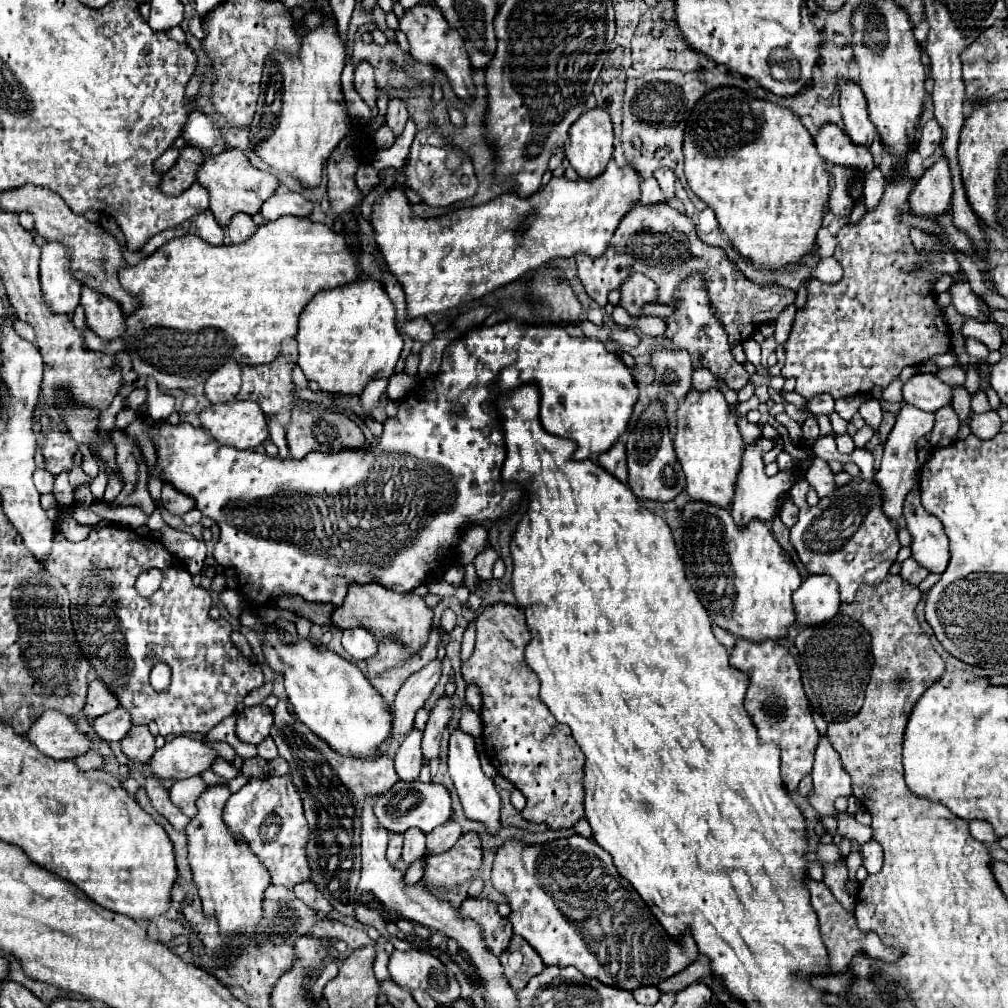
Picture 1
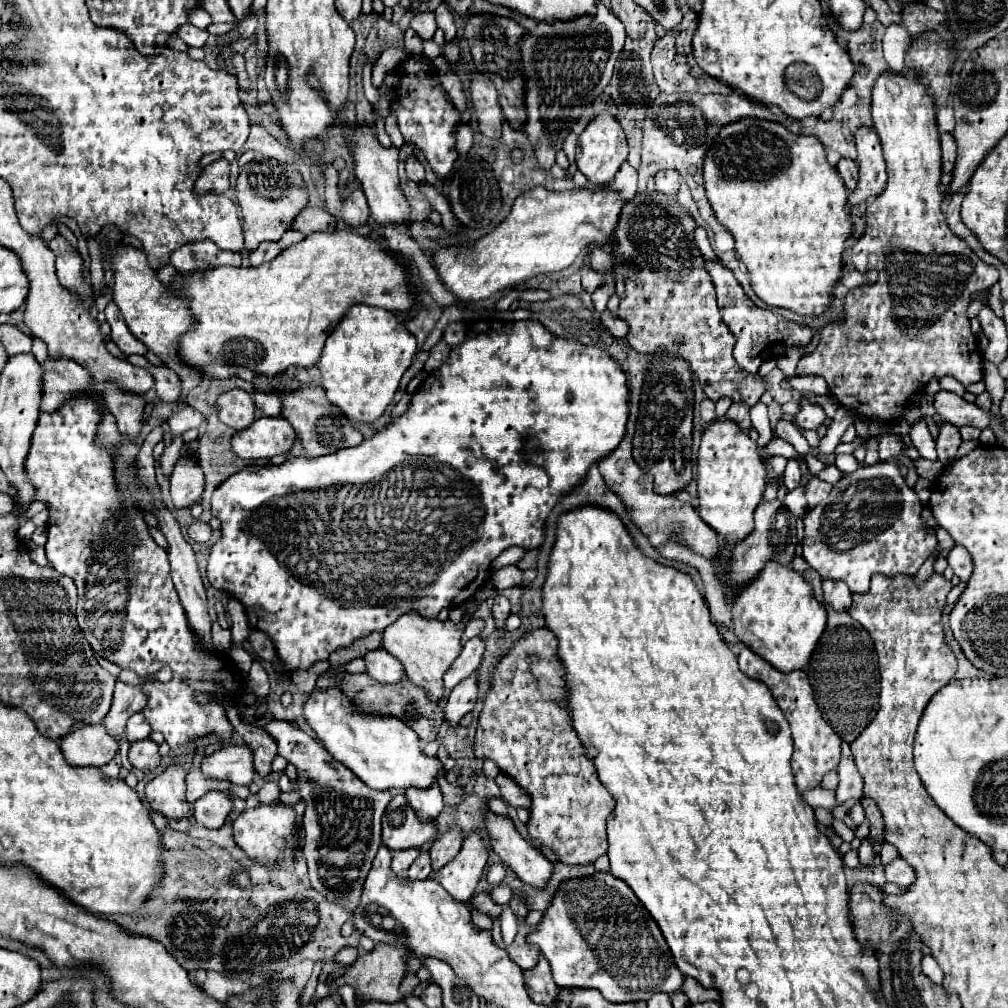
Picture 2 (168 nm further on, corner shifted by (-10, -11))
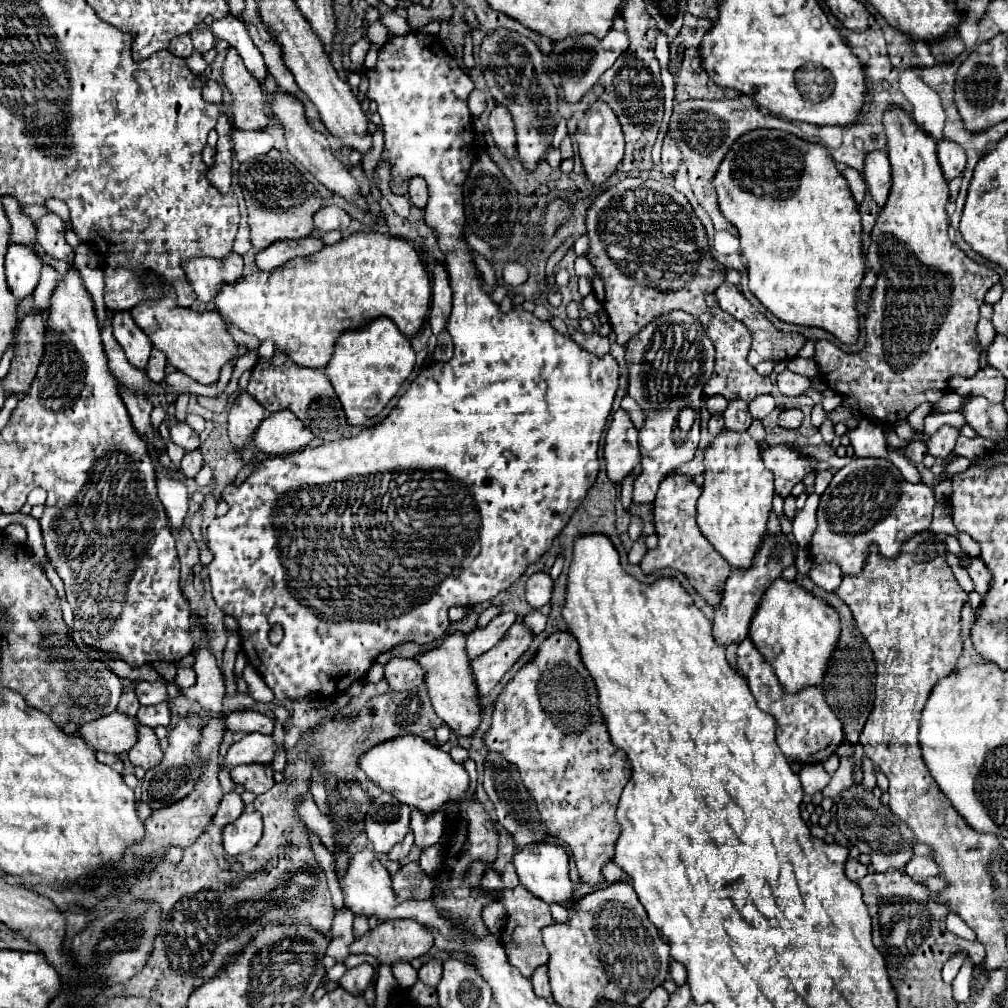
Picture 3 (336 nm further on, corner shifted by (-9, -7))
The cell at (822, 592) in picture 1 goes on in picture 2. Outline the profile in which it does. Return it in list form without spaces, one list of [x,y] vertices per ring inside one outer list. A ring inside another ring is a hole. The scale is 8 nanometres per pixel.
[[[823,580],[825,602],[831,604],[837,612],[845,612],[847,604],[851,604],[851,590],[841,580]]]

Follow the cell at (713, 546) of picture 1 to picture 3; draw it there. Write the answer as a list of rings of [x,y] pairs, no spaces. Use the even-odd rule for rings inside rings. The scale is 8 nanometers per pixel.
[[[776,578],[770,588],[766,588],[754,616],[750,622],[748,638],[762,652],[768,664],[778,672],[780,684],[788,692],[798,692],[806,686],[822,686],[824,670],[828,658],[840,636],[840,616],[838,612],[816,598],[812,592],[804,590],[794,580]]]

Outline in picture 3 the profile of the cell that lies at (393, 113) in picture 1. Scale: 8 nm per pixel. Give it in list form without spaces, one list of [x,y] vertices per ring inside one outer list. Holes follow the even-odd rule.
[[[414,176],[410,180],[408,192],[410,192],[410,202],[414,206],[418,206],[418,208],[426,206],[426,202],[428,202],[428,186],[426,186],[426,182],[420,176]]]

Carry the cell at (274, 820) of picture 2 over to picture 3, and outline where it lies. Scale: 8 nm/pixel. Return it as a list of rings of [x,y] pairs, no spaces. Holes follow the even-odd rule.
[[[244,812],[238,820],[234,820],[232,824],[228,824],[222,830],[222,844],[226,854],[234,856],[234,854],[242,854],[242,852],[250,852],[262,838],[264,826],[262,826],[262,814],[260,812]]]

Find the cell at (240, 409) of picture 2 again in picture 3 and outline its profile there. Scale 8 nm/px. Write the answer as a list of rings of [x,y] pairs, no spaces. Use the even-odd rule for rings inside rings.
[[[240,392],[228,410],[228,436],[234,448],[242,448],[264,420],[266,410],[248,394]]]

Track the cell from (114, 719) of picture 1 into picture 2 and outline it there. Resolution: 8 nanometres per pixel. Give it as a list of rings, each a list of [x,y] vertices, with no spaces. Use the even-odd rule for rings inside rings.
[[[137,712],[137,714],[133,714],[133,716],[129,718],[129,722],[127,722],[127,740],[129,740],[129,742],[143,740],[143,738],[149,736],[149,732],[151,732],[151,726],[149,726],[149,722],[145,720],[143,712]]]

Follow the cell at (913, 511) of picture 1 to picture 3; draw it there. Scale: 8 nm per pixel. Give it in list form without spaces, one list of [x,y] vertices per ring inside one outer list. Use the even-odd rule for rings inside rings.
[[[962,554],[960,558],[958,558],[958,564],[968,572],[968,576],[972,578],[972,582],[974,582],[974,588],[976,588],[976,592],[978,594],[986,594],[986,590],[988,590],[988,580],[990,580],[990,572],[988,572],[988,568],[984,566],[984,562],[980,560],[980,556],[970,556],[970,554]]]

